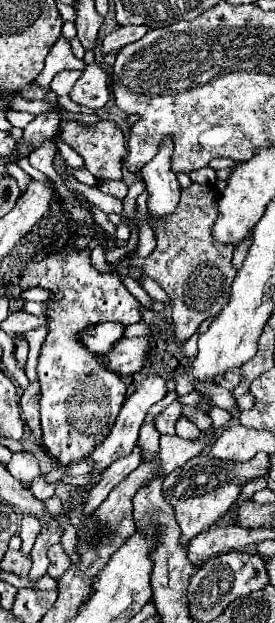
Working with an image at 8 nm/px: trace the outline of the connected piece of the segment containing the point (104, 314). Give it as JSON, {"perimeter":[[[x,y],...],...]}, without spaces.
{"perimeter":[[[66,248],[60,250],[52,250],[48,256],[40,256],[36,260],[32,260],[28,264],[28,268],[24,268],[22,274],[22,282],[26,288],[32,286],[44,286],[52,292],[52,296],[58,300],[54,302],[48,310],[46,316],[50,318],[50,332],[46,336],[46,342],[42,346],[42,354],[40,354],[40,362],[38,362],[38,376],[40,376],[40,418],[42,418],[42,440],[46,446],[46,452],[56,458],[58,464],[62,466],[70,466],[70,464],[78,464],[82,460],[88,458],[88,454],[100,444],[104,442],[104,438],[108,436],[108,430],[112,430],[114,420],[122,408],[122,402],[126,398],[126,384],[120,380],[118,374],[108,372],[104,366],[100,366],[100,362],[94,358],[94,352],[86,350],[78,338],[76,332],[98,324],[98,322],[122,322],[122,324],[134,324],[140,322],[140,302],[124,288],[124,284],[120,282],[118,274],[100,274],[96,272],[96,268],[90,262],[90,252],[88,250],[80,250],[80,252],[68,252]]]}

